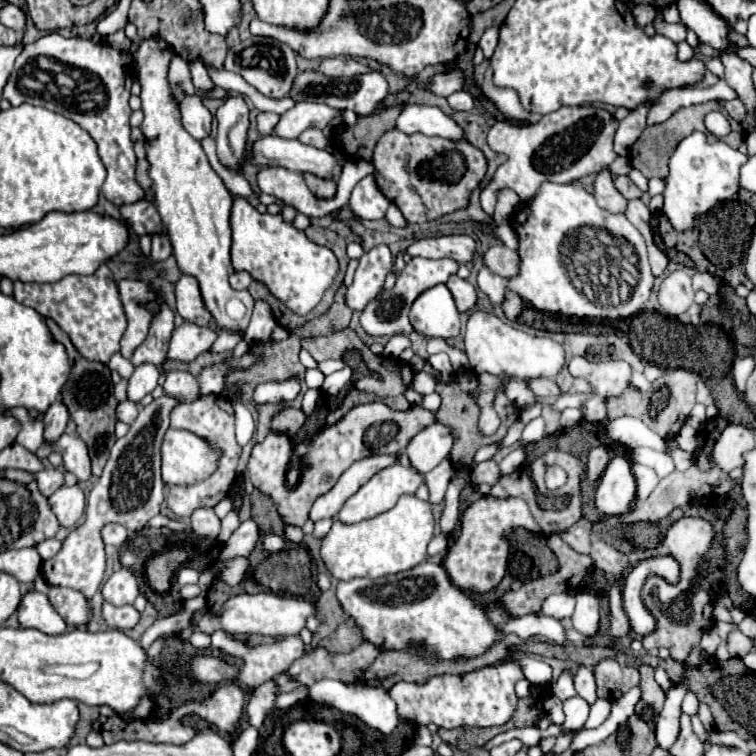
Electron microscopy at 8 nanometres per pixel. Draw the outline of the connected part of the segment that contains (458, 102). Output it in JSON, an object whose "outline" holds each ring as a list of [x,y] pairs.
{"outline":[[[453,92],[449,98],[449,106],[453,108],[453,110],[459,110],[459,112],[469,112],[469,110],[473,110],[473,106],[475,106],[475,100],[473,100],[473,96],[469,94],[469,92]]]}

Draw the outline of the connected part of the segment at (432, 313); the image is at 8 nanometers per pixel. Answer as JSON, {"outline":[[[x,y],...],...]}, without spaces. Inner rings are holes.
{"outline":[[[445,284],[421,292],[411,306],[409,320],[413,328],[427,338],[451,338],[459,334],[459,312]]]}

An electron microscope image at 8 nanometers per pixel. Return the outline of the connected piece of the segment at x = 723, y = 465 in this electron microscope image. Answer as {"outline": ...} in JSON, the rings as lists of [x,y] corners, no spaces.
{"outline":[[[729,424],[713,446],[713,462],[723,472],[743,466],[743,452],[755,446],[753,432],[741,424]]]}

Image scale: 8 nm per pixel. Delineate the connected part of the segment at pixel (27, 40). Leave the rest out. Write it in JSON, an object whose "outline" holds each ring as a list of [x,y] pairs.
{"outline":[[[27,18],[27,30],[25,30],[25,34],[23,34],[23,44],[31,44],[31,42],[39,40],[39,38],[45,36],[45,34],[49,34],[49,32],[41,32],[41,30],[37,30],[35,24],[33,24],[33,20]]]}

